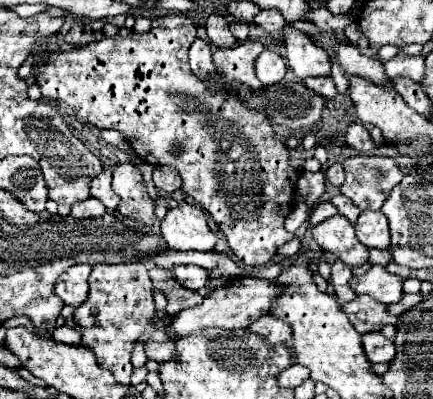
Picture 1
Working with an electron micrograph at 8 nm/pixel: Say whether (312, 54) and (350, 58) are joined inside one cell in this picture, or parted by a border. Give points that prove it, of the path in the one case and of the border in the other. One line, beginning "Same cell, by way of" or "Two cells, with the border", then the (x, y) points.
Two cells, with the border (331, 76), (332, 55)

